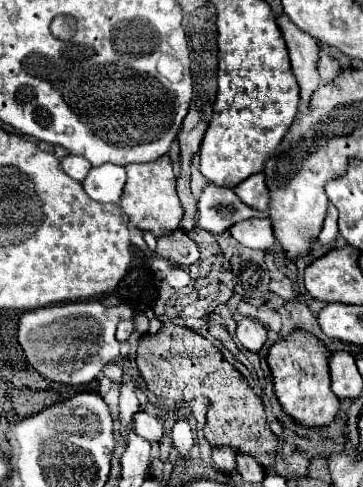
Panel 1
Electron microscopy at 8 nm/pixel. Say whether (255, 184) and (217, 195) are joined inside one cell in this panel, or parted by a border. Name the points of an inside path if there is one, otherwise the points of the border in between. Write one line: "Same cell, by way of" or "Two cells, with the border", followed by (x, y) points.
Two cells, with the border (232, 189), (232, 191), (241, 199), (241, 202), (244, 202), (247, 206), (249, 206), (249, 208), (256, 210), (258, 213), (262, 213), (263, 216)

